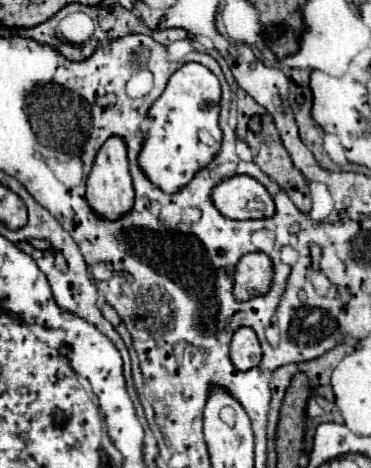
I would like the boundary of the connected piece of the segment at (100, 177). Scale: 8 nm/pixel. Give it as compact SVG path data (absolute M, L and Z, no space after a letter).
M111 136L99 148L91 174L87 178L87 200L91 208L103 218L121 218L133 206L133 182L129 174L129 160L127 160L127 144L121 136Z

